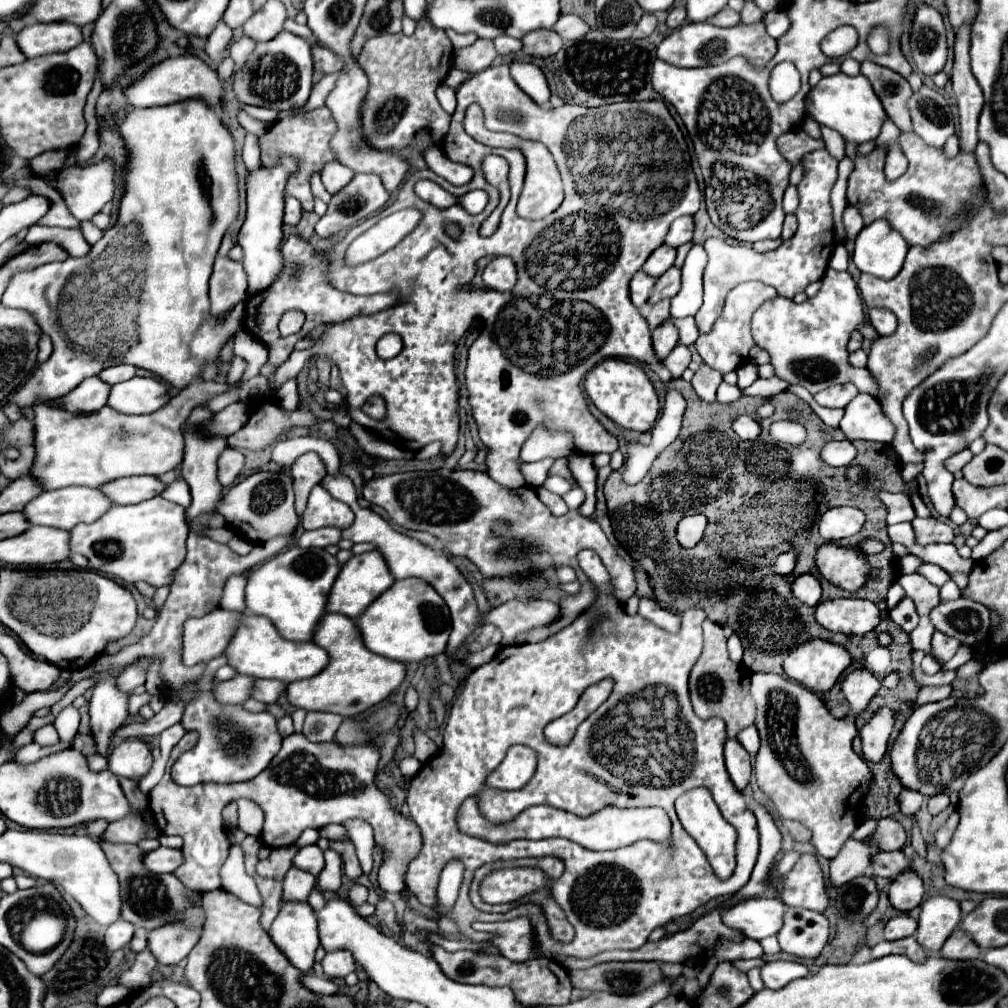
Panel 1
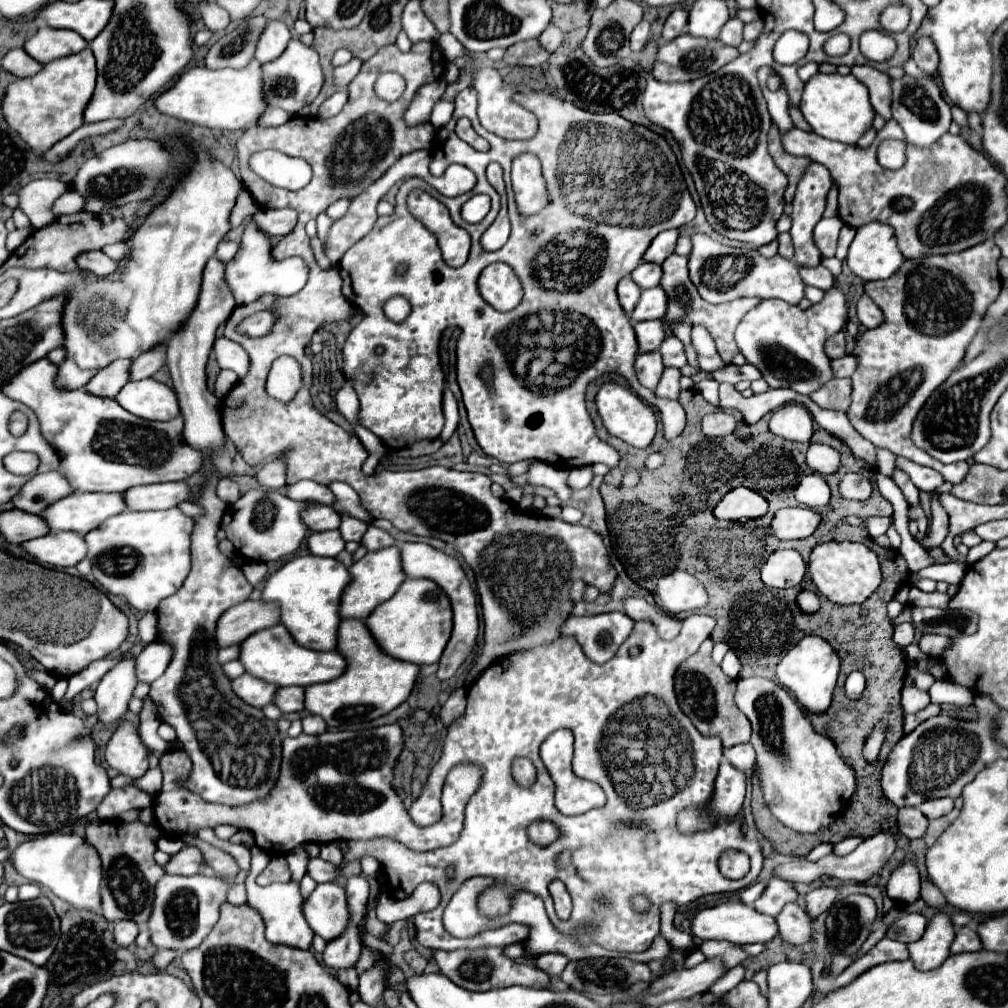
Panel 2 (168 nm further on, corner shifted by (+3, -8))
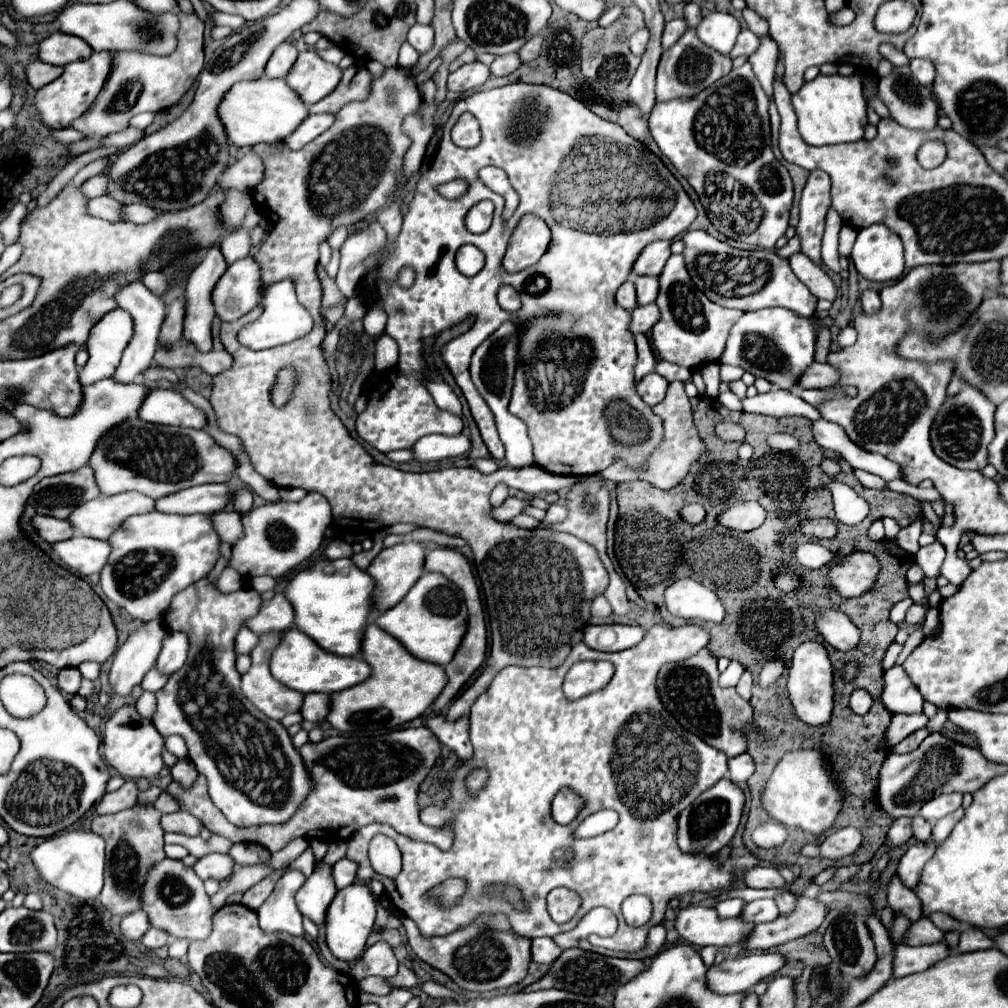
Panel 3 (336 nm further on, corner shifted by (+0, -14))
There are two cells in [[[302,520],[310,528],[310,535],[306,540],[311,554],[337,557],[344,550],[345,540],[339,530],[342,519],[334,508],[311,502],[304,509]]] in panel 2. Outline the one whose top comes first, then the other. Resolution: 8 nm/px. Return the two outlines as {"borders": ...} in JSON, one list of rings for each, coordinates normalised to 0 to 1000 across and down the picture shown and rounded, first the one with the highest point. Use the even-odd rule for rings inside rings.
{"borders":[[[[312,499],[305,501],[300,509],[300,516],[310,528],[336,525],[339,515],[331,504],[323,500]]],[[[336,525],[310,528],[304,533],[309,550],[321,553],[334,553],[342,544],[342,536]]]]}

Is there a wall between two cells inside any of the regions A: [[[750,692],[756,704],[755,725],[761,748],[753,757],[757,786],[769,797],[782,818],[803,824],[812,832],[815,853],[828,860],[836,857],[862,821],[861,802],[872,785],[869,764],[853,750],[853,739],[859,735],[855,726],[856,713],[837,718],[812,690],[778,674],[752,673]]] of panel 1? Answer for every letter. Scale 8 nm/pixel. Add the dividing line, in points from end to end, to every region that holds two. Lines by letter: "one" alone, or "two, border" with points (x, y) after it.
A: one

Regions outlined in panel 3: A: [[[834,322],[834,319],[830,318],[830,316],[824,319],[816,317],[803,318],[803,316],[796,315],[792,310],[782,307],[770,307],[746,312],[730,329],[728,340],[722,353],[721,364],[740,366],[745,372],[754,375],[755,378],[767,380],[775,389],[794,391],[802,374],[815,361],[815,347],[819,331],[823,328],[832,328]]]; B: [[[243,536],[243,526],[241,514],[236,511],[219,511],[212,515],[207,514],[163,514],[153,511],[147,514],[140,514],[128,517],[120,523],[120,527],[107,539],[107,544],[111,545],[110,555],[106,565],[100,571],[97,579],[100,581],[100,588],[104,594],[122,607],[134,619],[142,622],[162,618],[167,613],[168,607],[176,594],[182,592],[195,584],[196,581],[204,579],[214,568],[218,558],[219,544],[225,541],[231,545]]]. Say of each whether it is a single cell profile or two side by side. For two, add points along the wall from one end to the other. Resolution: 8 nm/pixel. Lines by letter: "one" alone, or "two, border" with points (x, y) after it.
A: one
B: two, border (209, 515), (211, 525), (221, 540)

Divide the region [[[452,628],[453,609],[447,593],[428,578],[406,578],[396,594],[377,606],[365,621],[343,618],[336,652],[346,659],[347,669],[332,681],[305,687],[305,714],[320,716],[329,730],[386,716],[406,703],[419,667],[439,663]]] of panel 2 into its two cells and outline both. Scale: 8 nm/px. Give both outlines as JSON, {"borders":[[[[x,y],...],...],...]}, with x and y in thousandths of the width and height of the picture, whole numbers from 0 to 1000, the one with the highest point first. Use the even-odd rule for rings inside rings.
{"borders":[[[[405,572],[393,589],[374,601],[361,617],[386,651],[415,661],[426,660],[436,658],[447,634],[449,604],[445,591],[433,577]]],[[[340,613],[333,647],[344,656],[342,668],[329,676],[303,682],[303,708],[317,710],[326,724],[338,724],[342,718],[356,718],[383,710],[403,697],[417,669],[414,659],[382,648],[362,617],[355,613]]]]}

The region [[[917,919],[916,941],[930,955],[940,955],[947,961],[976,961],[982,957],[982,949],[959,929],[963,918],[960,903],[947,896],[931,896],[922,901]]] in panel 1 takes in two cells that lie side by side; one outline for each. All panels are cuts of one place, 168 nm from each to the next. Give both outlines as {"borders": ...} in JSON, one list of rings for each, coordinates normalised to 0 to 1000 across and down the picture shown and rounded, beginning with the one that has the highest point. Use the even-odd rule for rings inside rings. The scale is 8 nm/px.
{"borders":[[[[924,889],[915,894],[910,912],[909,934],[923,947],[932,947],[938,932],[955,911],[952,896],[939,889]]],[[[949,920],[934,938],[933,949],[939,953],[968,953],[974,949],[974,941]]]]}

